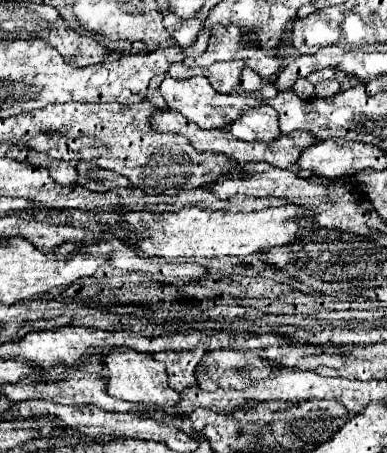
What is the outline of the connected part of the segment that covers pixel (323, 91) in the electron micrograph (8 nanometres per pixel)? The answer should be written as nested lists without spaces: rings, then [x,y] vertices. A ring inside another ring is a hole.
[[[327,80],[327,82],[321,82],[315,86],[313,98],[329,98],[329,96],[335,96],[339,90],[341,90],[341,86],[337,80]]]

